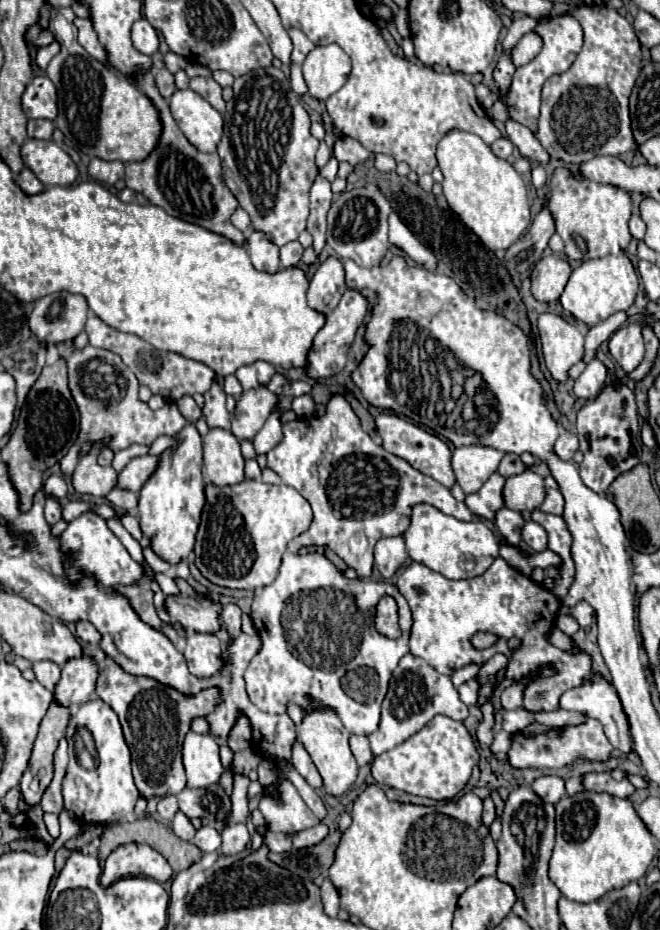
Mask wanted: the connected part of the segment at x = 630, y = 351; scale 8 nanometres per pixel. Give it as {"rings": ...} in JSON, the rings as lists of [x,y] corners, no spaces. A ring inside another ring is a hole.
{"rings":[[[623,324],[609,340],[609,352],[623,372],[631,372],[643,360],[643,334],[639,324]]]}

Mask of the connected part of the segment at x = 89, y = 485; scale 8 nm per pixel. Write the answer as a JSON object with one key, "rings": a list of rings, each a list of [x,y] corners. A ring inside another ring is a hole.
{"rings":[[[97,444],[91,448],[91,454],[87,454],[83,460],[79,460],[71,480],[73,488],[79,494],[89,494],[89,496],[105,496],[109,490],[117,486],[117,472],[113,468],[101,466],[97,462]]]}

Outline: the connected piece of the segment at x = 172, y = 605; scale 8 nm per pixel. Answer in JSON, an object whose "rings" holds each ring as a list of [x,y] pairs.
{"rings":[[[167,596],[165,598],[167,614],[177,620],[183,628],[193,632],[217,632],[219,630],[219,612],[209,604],[201,604],[193,598],[183,596]]]}

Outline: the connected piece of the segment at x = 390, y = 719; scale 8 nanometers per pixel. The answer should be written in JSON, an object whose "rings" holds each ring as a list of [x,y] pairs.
{"rings":[[[405,654],[401,658],[399,666],[395,668],[393,676],[391,676],[389,692],[387,692],[387,696],[383,700],[383,708],[381,708],[381,724],[369,736],[371,752],[375,756],[379,756],[385,750],[391,750],[391,748],[399,746],[409,736],[413,736],[415,732],[419,732],[437,714],[445,714],[445,716],[449,716],[453,720],[463,722],[469,716],[469,710],[461,702],[459,692],[453,686],[453,682],[451,682],[449,676],[439,674],[423,658],[413,656],[413,654]]]}

